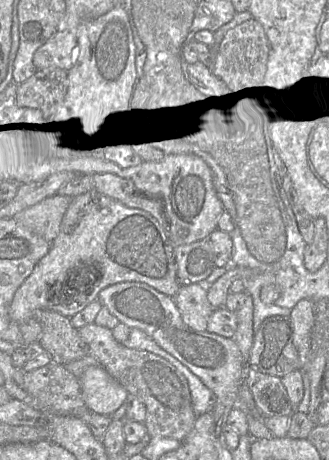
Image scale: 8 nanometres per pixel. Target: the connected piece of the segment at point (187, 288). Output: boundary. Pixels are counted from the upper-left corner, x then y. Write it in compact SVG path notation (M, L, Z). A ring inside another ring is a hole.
M203 282L181 285L174 296L174 301L180 311L183 322L196 331L205 331L207 329L208 320L214 311L207 298L208 287Z

